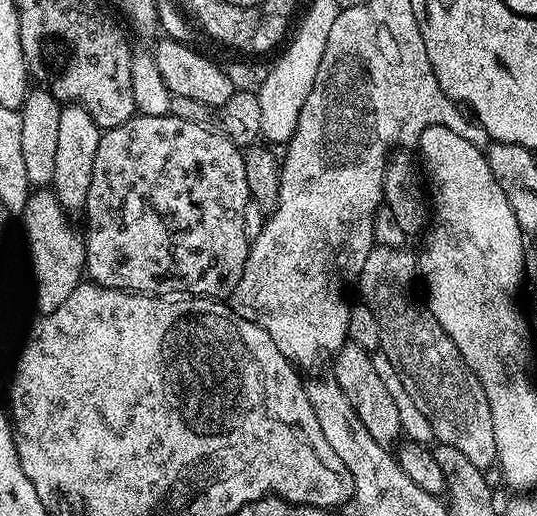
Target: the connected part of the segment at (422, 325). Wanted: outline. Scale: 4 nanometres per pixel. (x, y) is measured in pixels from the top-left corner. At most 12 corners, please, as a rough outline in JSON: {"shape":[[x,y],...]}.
{"shape":[[372,246],[358,296],[440,446],[484,472],[493,412],[415,299],[417,258]]}

